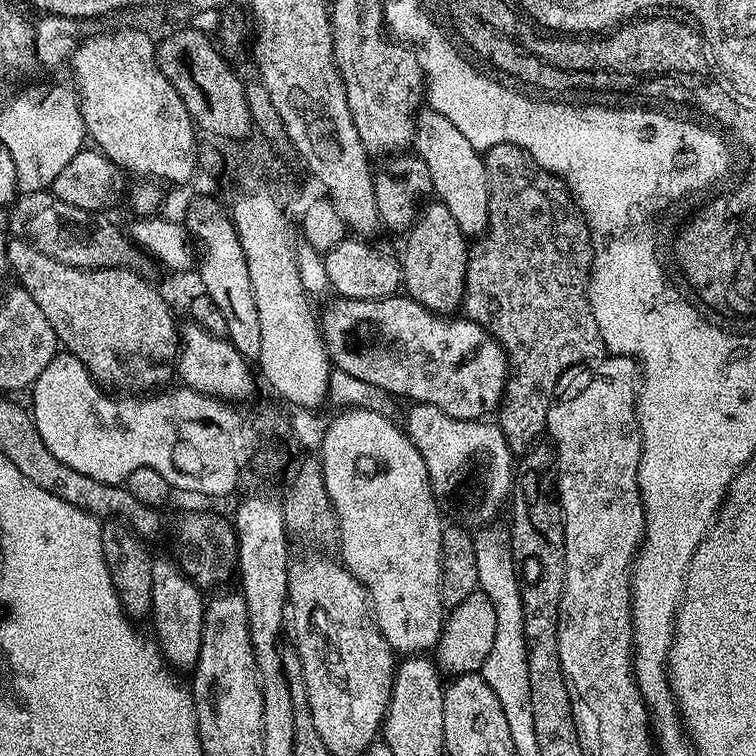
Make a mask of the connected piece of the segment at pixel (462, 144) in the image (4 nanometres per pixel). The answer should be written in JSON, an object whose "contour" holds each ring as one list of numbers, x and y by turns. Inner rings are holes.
{"contour":[[424,106,414,117,414,152,430,170,435,199,454,214,454,222,458,222,465,237,483,237,488,231,490,173,477,145,470,143,450,118,438,114,431,106]]}

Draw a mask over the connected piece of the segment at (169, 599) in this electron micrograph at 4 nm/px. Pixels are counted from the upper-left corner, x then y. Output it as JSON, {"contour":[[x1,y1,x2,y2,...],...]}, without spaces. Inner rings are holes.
{"contour":[[157,555,152,562,152,611,150,613,150,621,152,620,152,628,156,631,154,636,158,641,160,651,164,654,165,661,173,669,188,668,188,670,192,670,195,669,196,663,200,658,206,596,200,593,203,592,201,585,195,584,191,578,186,576,179,563,171,555,169,556]]}

